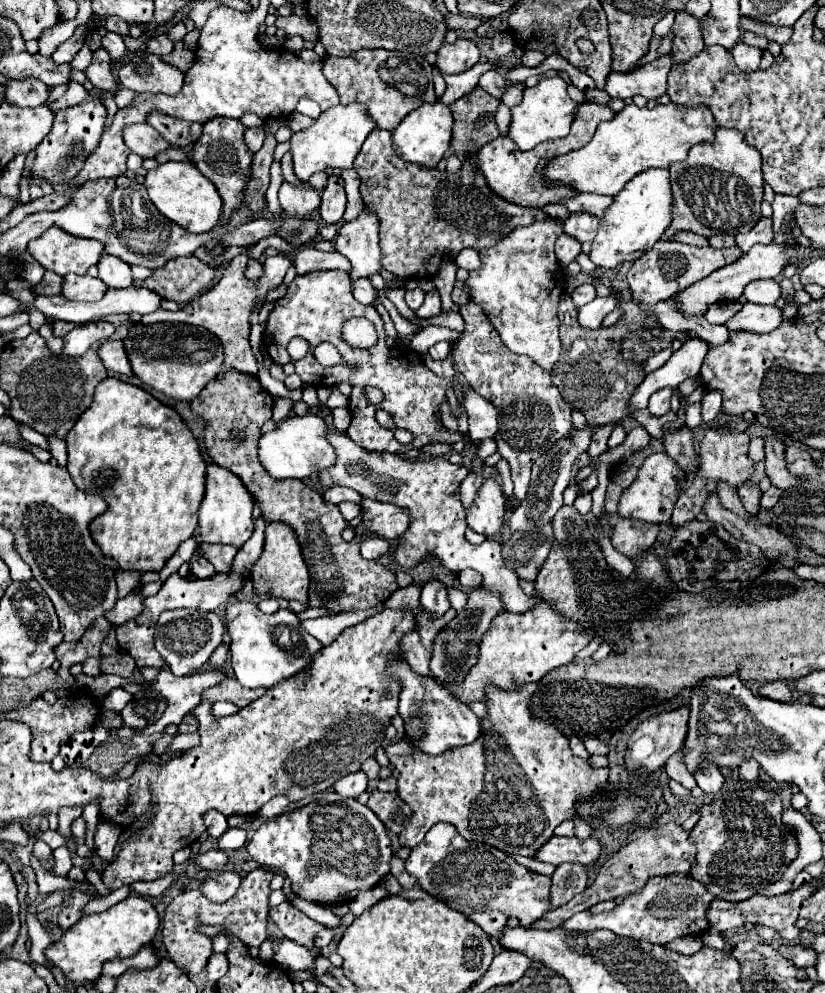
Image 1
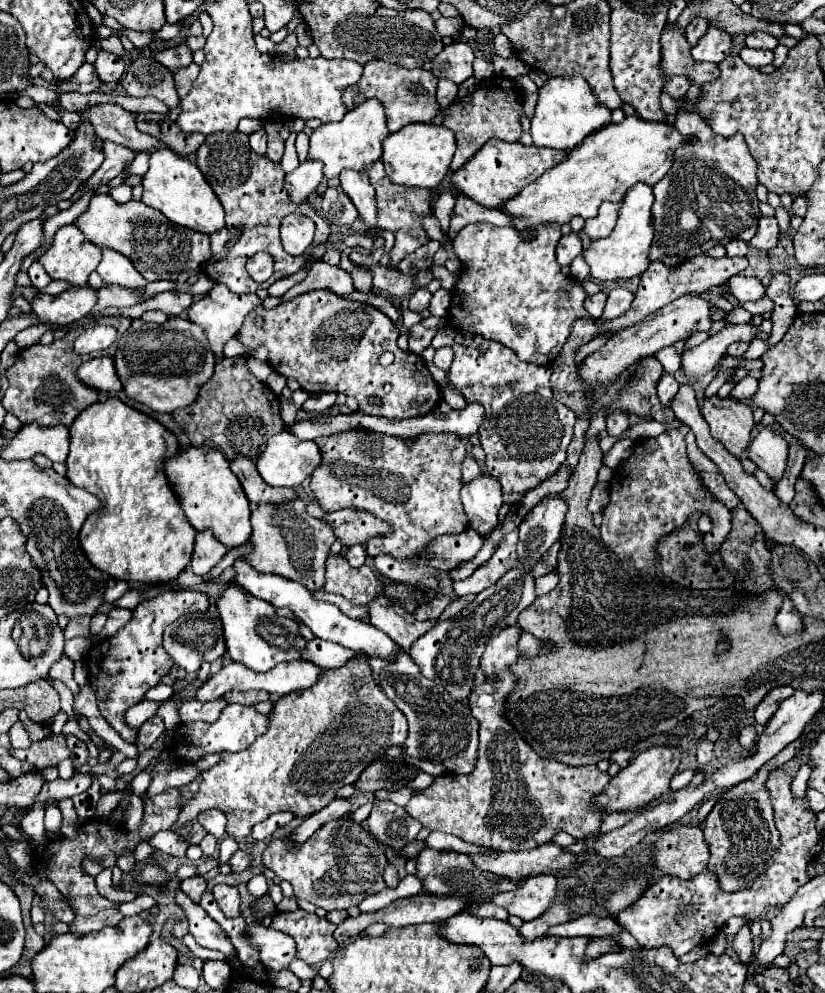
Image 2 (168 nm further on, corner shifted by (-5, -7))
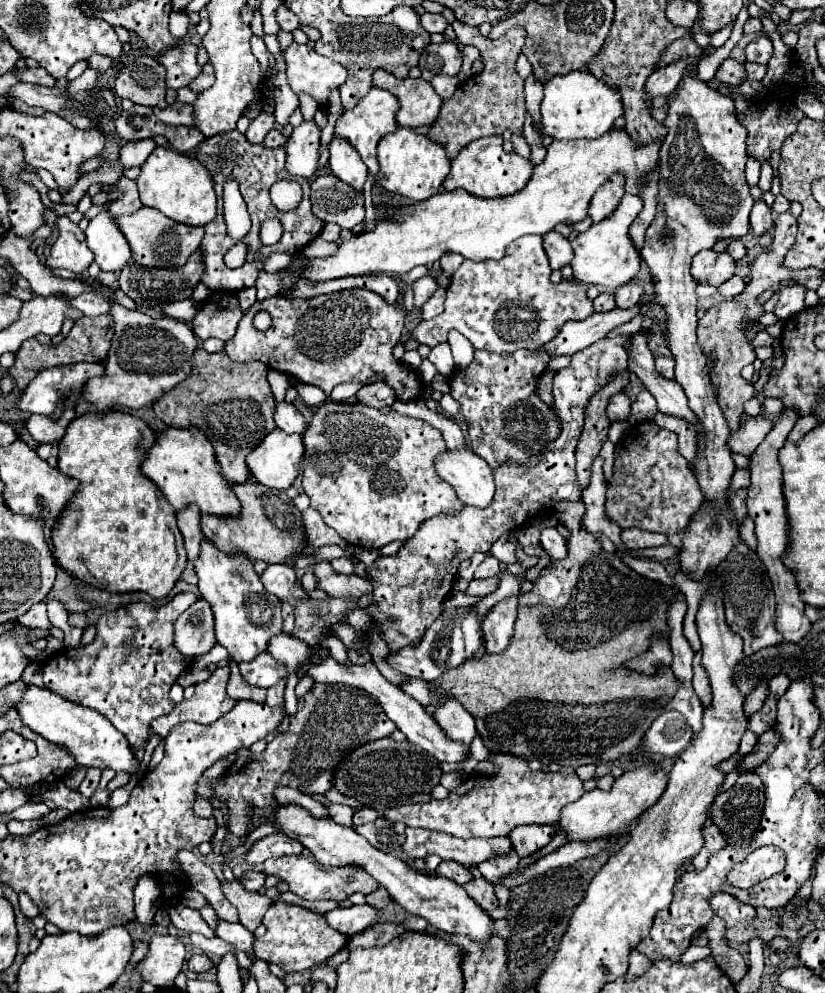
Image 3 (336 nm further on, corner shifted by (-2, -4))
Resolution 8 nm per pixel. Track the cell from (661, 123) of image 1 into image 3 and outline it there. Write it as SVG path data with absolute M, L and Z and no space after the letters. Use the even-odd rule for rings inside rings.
M610 130L602 138L594 140L554 140L546 148L546 158L540 166L534 168L532 178L528 180L526 188L522 192L516 192L514 196L502 196L493 199L478 198L470 196L466 190L454 190L454 192L440 192L438 196L432 196L426 200L426 204L402 204L394 206L384 218L376 220L376 228L370 232L362 232L358 236L352 236L350 240L344 240L338 244L338 250L332 256L326 258L304 258L302 262L302 272L294 274L292 268L282 268L278 270L282 274L280 278L280 294L288 294L296 288L296 282L300 278L306 278L310 284L318 282L328 282L334 278L344 278L344 276L358 276L358 274L374 274L374 272L386 272L386 274L396 274L402 276L414 266L428 266L440 260L444 254L460 254L470 260L500 260L504 256L504 250L510 242L514 242L520 236L526 234L546 234L554 230L556 224L574 224L586 218L588 214L588 204L594 192L598 190L600 184L604 184L614 172L622 172L626 176L626 192L636 194L640 192L640 184L644 176L656 166L658 162L658 150L660 144L650 144L650 148L638 148L632 144L630 136L626 130Z

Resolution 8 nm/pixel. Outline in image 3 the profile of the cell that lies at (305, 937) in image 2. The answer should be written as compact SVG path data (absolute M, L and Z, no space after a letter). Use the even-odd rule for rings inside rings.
M274 902L264 914L262 924L268 930L260 940L254 942L254 954L264 962L278 964L284 972L302 972L316 964L322 964L338 950L342 950L348 942L348 936L330 928L322 914L310 912L306 908L286 904L286 902Z

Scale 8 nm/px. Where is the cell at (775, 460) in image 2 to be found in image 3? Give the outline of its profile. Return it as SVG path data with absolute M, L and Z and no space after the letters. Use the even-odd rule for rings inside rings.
M762 414L748 418L746 422L740 424L736 432L730 432L728 448L732 452L750 456L756 450L756 446L766 438L766 432L770 432L770 428L772 428L772 422L768 422Z

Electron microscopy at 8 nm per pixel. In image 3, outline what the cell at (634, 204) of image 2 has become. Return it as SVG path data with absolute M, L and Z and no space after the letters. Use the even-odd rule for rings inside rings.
M624 194L618 208L604 220L592 224L586 232L578 234L572 240L574 258L570 262L574 280L582 284L594 284L594 286L606 286L606 288L618 288L626 282L630 282L636 272L640 270L640 254L636 252L634 244L630 244L628 228L642 210L642 200L634 194Z

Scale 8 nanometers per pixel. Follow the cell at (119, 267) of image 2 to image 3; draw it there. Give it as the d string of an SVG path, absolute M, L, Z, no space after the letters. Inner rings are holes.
M100 212L86 228L86 244L96 256L96 264L106 272L120 272L130 262L132 252L122 236L116 220L108 212Z

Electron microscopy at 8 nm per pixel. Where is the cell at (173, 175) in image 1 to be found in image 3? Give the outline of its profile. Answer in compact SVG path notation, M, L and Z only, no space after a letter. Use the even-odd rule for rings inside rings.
M156 146L154 152L140 166L140 176L136 178L140 200L148 208L156 208L164 216L188 224L188 226L206 226L216 218L216 192L214 180L208 168L192 156L174 152L164 146Z

